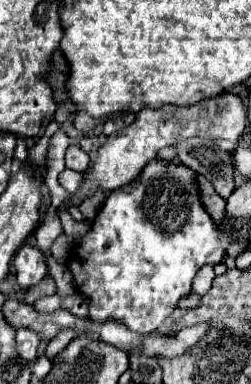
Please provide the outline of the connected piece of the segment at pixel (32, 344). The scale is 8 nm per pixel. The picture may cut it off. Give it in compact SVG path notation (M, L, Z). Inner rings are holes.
M32 329L16 331L16 349L24 361L30 363L38 357L38 345L40 345L40 337L36 337Z

